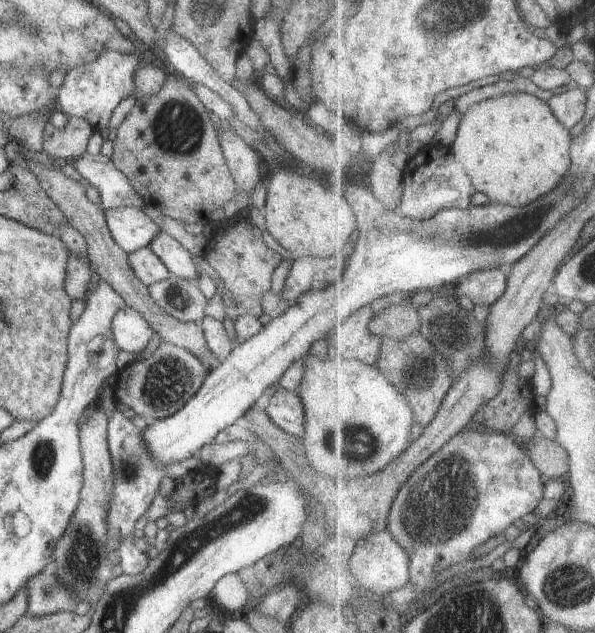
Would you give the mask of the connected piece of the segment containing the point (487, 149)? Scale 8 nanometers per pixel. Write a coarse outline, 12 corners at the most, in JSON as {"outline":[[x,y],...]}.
{"outline":[[549,102],[474,105],[454,144],[494,203],[531,205],[573,167]]}

